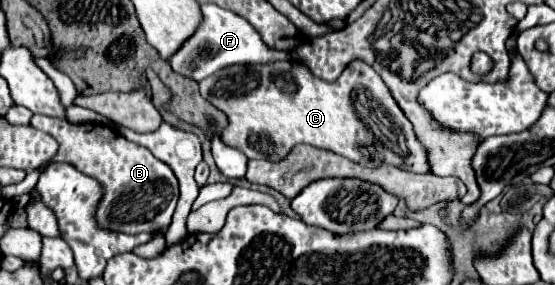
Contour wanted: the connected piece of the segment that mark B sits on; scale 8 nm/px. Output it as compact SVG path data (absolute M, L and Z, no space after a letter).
M32 116L30 126L36 130L42 130L50 136L54 136L60 144L56 156L50 160L54 162L66 162L84 172L86 176L92 176L102 186L102 200L96 210L96 222L104 230L122 232L122 234L140 234L140 232L154 232L162 226L168 226L172 222L172 214L176 210L178 202L178 180L170 166L160 162L140 144L128 142L122 134L116 134L112 126L106 124L70 124L66 118L48 118L48 116Z

